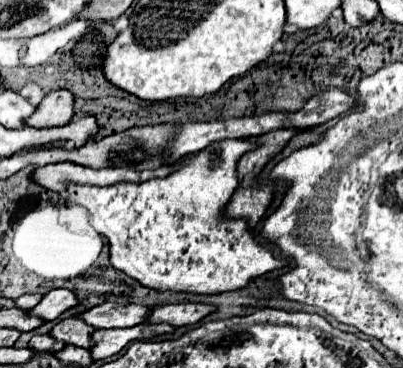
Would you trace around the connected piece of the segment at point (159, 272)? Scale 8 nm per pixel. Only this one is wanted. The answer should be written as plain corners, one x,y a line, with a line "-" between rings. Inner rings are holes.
245,139
219,141
205,147
205,151
187,155
181,167
171,171
165,179
149,179
145,183
115,183
109,187
67,183
67,201
79,203
89,211
93,229
105,235
109,241
111,265
143,287
155,291
181,291
197,295
237,291
247,287
253,279
287,265
285,259
273,257
273,253
251,235
247,221
225,217
225,207
239,187
237,161
247,151
253,151
253,147
255,143
-
213,157
219,157
215,165

